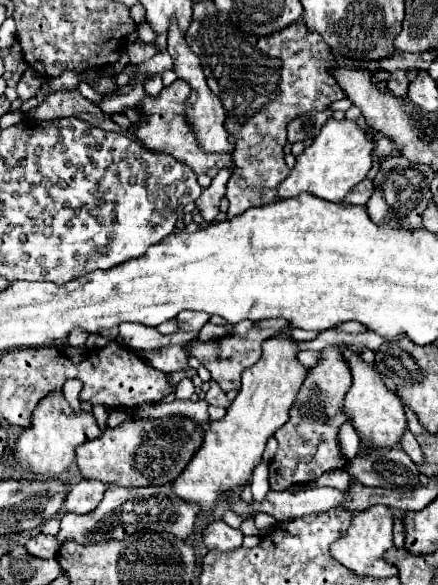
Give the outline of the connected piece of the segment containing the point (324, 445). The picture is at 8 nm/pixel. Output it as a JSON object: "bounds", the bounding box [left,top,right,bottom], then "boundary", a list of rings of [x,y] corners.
{"bounds":[270,346,352,490],"boundary":[[[340,346],[326,348],[320,364],[308,370],[306,382],[298,392],[298,402],[290,412],[290,420],[274,434],[278,440],[278,452],[270,462],[272,490],[288,490],[294,484],[304,484],[330,470],[342,470],[348,464],[338,448],[338,430],[348,420],[344,414],[344,396],[352,378],[338,350]]]}

